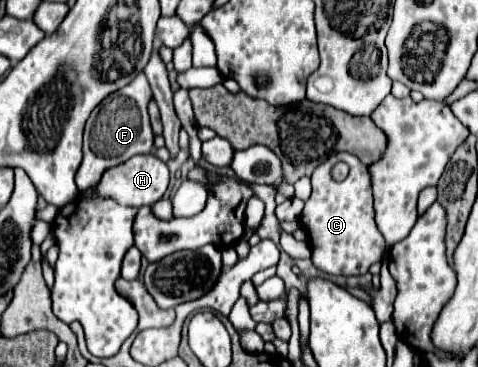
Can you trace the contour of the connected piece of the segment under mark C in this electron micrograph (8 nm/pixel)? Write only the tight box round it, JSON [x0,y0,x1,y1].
[301,152,387,276]

